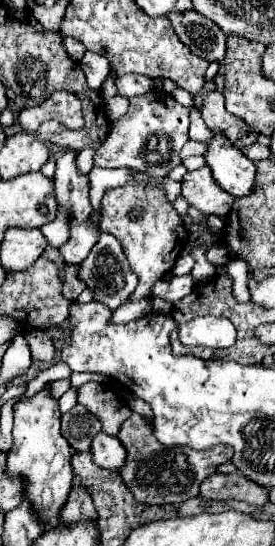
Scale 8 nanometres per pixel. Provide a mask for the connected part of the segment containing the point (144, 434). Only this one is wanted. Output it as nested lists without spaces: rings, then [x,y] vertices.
[[[131,414],[121,432],[117,434],[121,444],[127,450],[127,458],[123,468],[119,470],[123,482],[131,488],[135,498],[145,504],[181,504],[189,498],[199,496],[201,482],[215,474],[219,464],[231,460],[233,450],[227,446],[217,446],[211,450],[191,450],[191,448],[165,448],[151,432],[151,426],[139,416]]]

